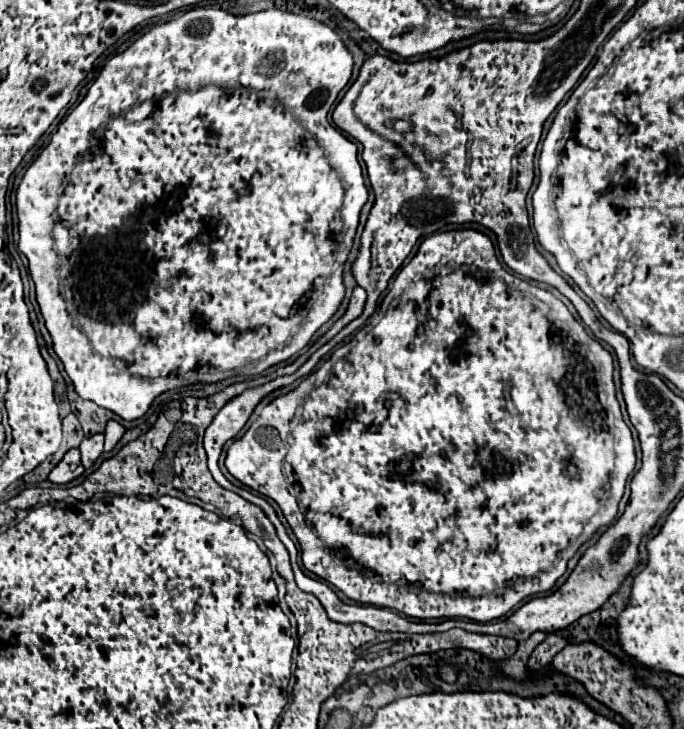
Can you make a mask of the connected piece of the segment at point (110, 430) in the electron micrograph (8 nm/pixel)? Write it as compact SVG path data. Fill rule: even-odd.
M108 422L108 426L106 426L106 432L104 432L104 436L106 436L106 444L104 444L104 450L106 452L110 452L110 450L114 450L114 446L120 442L120 438L124 436L124 426L120 424L120 422Z

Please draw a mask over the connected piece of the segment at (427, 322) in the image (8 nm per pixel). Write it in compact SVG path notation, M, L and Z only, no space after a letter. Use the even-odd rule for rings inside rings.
M450 230L450 232L438 232L438 234L432 234L428 236L420 248L418 248L418 254L398 272L396 280L394 280L394 286L392 290L388 292L388 296L384 298L384 304L382 308L388 308L378 322L372 322L372 330L370 326L360 330L348 344L340 346L334 350L334 354L330 356L330 360L326 360L322 364L322 368L318 368L314 374L310 374L308 378L302 380L302 384L284 394L284 396L278 396L276 400L272 400L260 414L258 420L252 422L252 426L248 428L248 432L236 440L230 448L228 448L228 456L226 456L226 468L228 472L240 480L244 486L260 492L262 496L268 496L272 498L286 522L290 524L294 536L298 538L298 544L302 548L302 562L304 562L304 568L314 572L316 576L320 576L322 580L326 580L328 584L336 586L338 590L342 590L348 598L356 600L356 602L362 602L362 604L372 604L372 606L384 606L384 608L390 608L394 612L400 612L404 616L410 616L410 618L420 618L420 620L436 620L436 618L466 618L466 620L476 620L476 622L490 622L494 618L500 618L504 614L508 614L516 604L520 604L522 600L534 596L534 594L540 594L540 592L546 592L550 590L556 580L566 572L566 562L576 554L576 550L602 526L608 526L614 522L614 516L616 516L616 510L618 510L618 502L624 494L624 484L626 484L626 478L628 474L634 470L634 464L636 464L636 456L634 456L634 442L632 442L631 431L628 430L628 426L624 424L622 420L622 414L620 414L620 406L616 402L616 394L614 394L614 380L612 380L612 372L614 372L614 362L612 362L612 356L574 320L574 316L568 312L568 308L556 298L552 296L548 290L542 290L538 286L532 286L524 280L520 280L516 274L510 274L502 268L502 264L498 262L496 258L496 252L494 252L494 246L490 242L490 238L482 232L476 232L476 230ZM310 394L310 400L312 400L312 408L304 408L306 404L306 398Z

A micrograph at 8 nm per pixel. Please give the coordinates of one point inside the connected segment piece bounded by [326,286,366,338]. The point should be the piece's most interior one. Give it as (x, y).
(358, 300)

